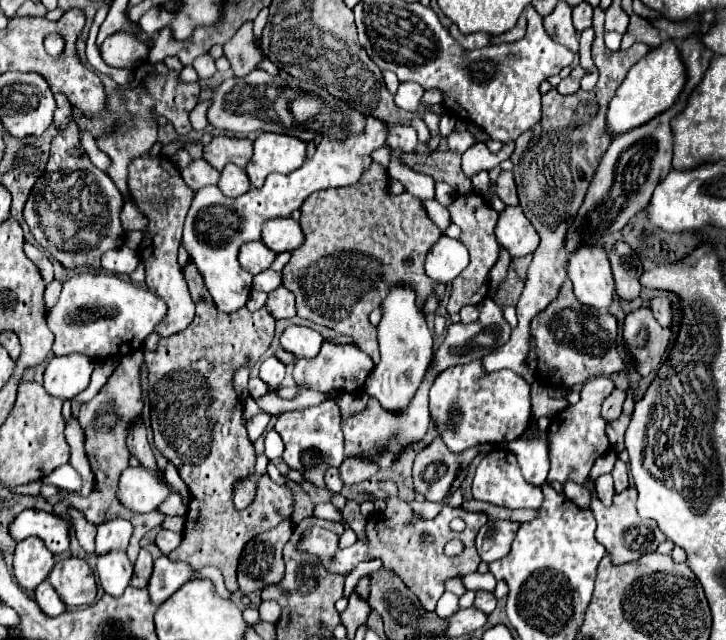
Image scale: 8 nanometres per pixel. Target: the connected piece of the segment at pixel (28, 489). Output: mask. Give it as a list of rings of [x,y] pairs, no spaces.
[[[38,480],[36,482],[31,482],[28,484],[20,485],[14,488],[14,493],[16,495],[39,495],[43,483]]]

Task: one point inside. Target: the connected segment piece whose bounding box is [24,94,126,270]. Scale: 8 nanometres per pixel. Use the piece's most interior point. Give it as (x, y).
(74, 210)

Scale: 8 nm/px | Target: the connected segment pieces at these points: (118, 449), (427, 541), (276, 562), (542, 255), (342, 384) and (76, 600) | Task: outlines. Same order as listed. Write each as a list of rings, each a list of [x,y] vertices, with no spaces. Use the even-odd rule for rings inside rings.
[[[134,350],[134,352],[126,354],[122,358],[120,366],[114,370],[114,374],[102,386],[102,390],[90,402],[82,404],[78,422],[84,428],[84,434],[86,434],[84,448],[86,448],[86,456],[90,460],[90,468],[94,472],[96,488],[86,498],[70,494],[54,506],[54,514],[60,514],[60,516],[66,516],[66,508],[74,506],[80,512],[84,512],[84,516],[92,524],[96,520],[100,524],[102,516],[104,518],[108,516],[108,518],[126,518],[126,520],[130,520],[132,526],[134,526],[134,534],[132,534],[130,544],[128,544],[128,558],[132,562],[136,562],[136,558],[138,558],[142,536],[146,532],[150,532],[154,526],[160,526],[166,518],[160,510],[154,510],[154,512],[148,512],[148,514],[132,514],[132,510],[124,510],[124,506],[120,506],[120,502],[116,498],[116,486],[118,486],[120,474],[128,468],[128,458],[130,458],[130,452],[126,448],[126,428],[142,412],[142,390],[140,390],[140,364],[142,364],[142,360],[144,360],[142,350]]]
[[[386,482],[384,490],[388,492],[388,508],[384,514],[378,512],[378,514],[370,516],[370,520],[374,520],[374,522],[368,522],[368,526],[366,526],[366,532],[368,532],[366,542],[358,540],[354,546],[340,550],[336,534],[314,526],[304,534],[304,540],[298,544],[298,548],[318,556],[330,574],[348,574],[354,570],[354,566],[358,562],[380,558],[384,562],[384,568],[394,570],[406,582],[406,586],[420,598],[420,602],[426,610],[434,610],[438,598],[444,592],[444,580],[454,578],[458,574],[476,572],[476,568],[480,564],[480,556],[476,554],[476,534],[478,534],[480,526],[488,522],[488,516],[484,512],[460,512],[460,508],[444,508],[434,520],[418,520],[416,524],[408,524],[412,510],[404,500],[398,498],[396,486],[392,482]],[[454,518],[462,518],[466,522],[464,532],[450,530],[450,522]],[[452,538],[460,538],[466,544],[466,548],[462,554],[448,558],[448,556],[444,556],[442,548]]]
[[[284,520],[276,528],[254,536],[238,564],[238,584],[242,594],[250,594],[254,590],[266,588],[268,584],[276,584],[284,576],[284,558],[282,548],[290,540],[292,522]]]
[[[600,6],[594,8],[594,30],[596,40],[592,46],[592,58],[598,64],[600,80],[594,90],[584,92],[578,90],[576,94],[562,96],[556,88],[546,92],[542,96],[542,122],[530,130],[526,130],[516,140],[516,150],[510,156],[514,162],[514,180],[518,186],[520,206],[526,214],[526,218],[532,222],[536,232],[540,234],[540,246],[534,252],[534,258],[528,268],[526,286],[518,300],[518,328],[512,330],[510,340],[496,348],[492,354],[486,354],[482,358],[484,372],[496,372],[496,370],[514,370],[524,380],[534,382],[536,372],[528,370],[526,366],[526,354],[528,354],[528,342],[530,342],[530,320],[540,314],[560,292],[560,286],[568,278],[568,252],[564,250],[564,234],[568,226],[572,224],[572,218],[576,216],[586,190],[590,186],[590,180],[596,172],[596,166],[606,152],[606,148],[612,142],[612,134],[608,134],[606,126],[606,112],[612,96],[616,94],[618,86],[626,78],[630,66],[634,66],[650,48],[643,43],[636,43],[627,50],[612,51],[604,44],[604,10]]]
[[[324,340],[322,350],[318,352],[316,358],[300,358],[294,366],[294,380],[296,382],[304,382],[314,390],[320,392],[340,392],[340,390],[348,390],[350,386],[354,388],[354,392],[362,392],[364,390],[364,382],[368,378],[368,374],[374,370],[374,362],[372,358],[368,358],[368,354],[364,354],[358,346],[354,344],[334,344]]]
[[[66,558],[56,562],[48,582],[54,586],[66,606],[84,606],[96,602],[98,586],[92,568],[80,558]]]

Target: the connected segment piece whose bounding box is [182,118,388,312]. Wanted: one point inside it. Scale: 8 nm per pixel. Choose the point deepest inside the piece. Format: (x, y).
(216, 226)

